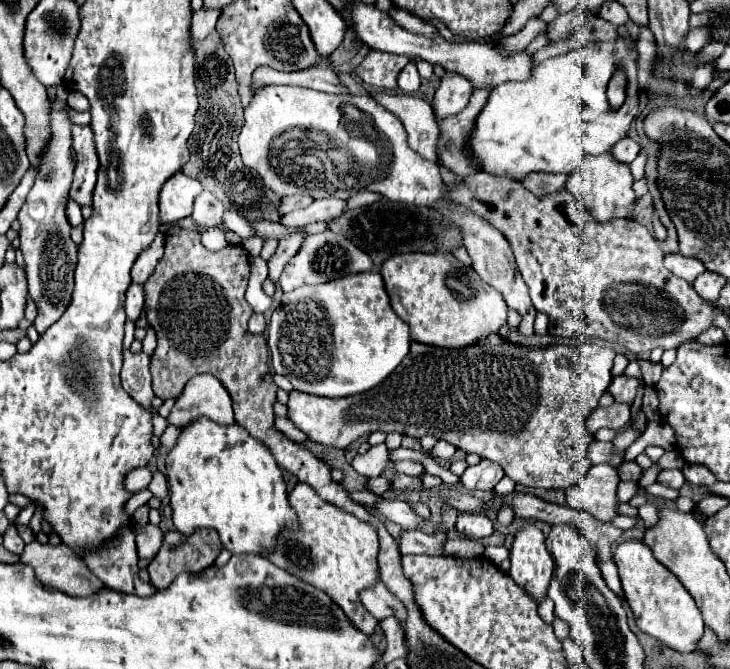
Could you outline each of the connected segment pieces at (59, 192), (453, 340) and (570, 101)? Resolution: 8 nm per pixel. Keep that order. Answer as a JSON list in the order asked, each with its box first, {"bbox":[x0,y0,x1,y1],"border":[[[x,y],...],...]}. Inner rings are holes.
[{"bbox":[18,98,78,334],"border":[[[58,98],[52,100],[50,108],[50,142],[40,154],[40,168],[36,170],[36,182],[18,212],[20,222],[20,250],[24,254],[24,266],[28,276],[28,294],[38,308],[34,328],[44,334],[68,308],[70,294],[74,290],[74,268],[78,260],[78,246],[72,242],[72,226],[66,218],[68,190],[74,176],[72,156],[72,120],[68,106]]]},{"bbox":[380,252,508,348],"border":[[[450,252],[394,254],[384,260],[380,274],[394,312],[410,326],[412,340],[440,348],[464,348],[506,324],[508,306],[500,292],[484,284]]]},{"bbox":[468,36,638,180],"border":[[[618,36],[614,42],[588,42],[580,50],[548,58],[532,70],[528,80],[512,80],[494,88],[476,118],[468,146],[478,166],[496,176],[522,180],[528,172],[572,174],[584,156],[604,154],[628,134],[638,114],[638,96],[636,40]],[[616,66],[626,70],[628,96],[618,110],[612,110],[606,88]]]}]

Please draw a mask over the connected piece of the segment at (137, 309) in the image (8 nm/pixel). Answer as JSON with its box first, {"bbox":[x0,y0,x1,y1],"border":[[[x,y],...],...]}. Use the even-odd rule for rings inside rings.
{"bbox":[126,282,144,322],"border":[[[132,282],[130,288],[126,290],[126,314],[128,314],[128,318],[132,318],[136,322],[138,316],[140,316],[140,312],[142,312],[142,304],[144,304],[142,284]]]}

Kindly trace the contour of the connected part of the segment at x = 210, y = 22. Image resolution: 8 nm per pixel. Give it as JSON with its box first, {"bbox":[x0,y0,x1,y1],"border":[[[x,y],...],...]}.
{"bbox":[190,10,220,44],"border":[[[196,10],[192,14],[192,26],[190,26],[190,42],[198,44],[202,42],[206,36],[210,36],[216,28],[216,20],[218,20],[220,12],[216,10]]]}

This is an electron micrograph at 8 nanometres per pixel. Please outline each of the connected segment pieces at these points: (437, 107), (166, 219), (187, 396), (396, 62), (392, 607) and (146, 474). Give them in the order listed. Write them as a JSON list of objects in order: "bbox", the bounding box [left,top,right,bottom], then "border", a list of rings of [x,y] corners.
[{"bbox":[432,72,474,120],"border":[[[444,72],[440,78],[440,86],[432,98],[432,110],[436,120],[444,120],[448,116],[454,116],[456,112],[462,112],[468,106],[468,100],[472,96],[474,88],[460,76],[458,72]]]},{"bbox":[160,172,202,224],"border":[[[176,172],[160,192],[160,224],[174,224],[192,214],[192,204],[202,192],[198,180]]]},{"bbox":[166,374,234,426],"border":[[[198,374],[192,378],[166,420],[172,426],[186,426],[200,416],[216,420],[224,426],[234,424],[232,400],[220,380],[212,374]]]},{"bbox":[356,50,410,90],"border":[[[370,50],[366,54],[366,58],[358,64],[356,74],[362,78],[364,84],[370,84],[380,90],[394,90],[394,88],[398,88],[398,84],[396,84],[398,74],[402,72],[402,68],[408,62],[410,60],[400,54]]]},{"bbox":[360,582,406,620],"border":[[[376,582],[372,588],[366,588],[364,592],[360,592],[360,600],[364,608],[368,608],[368,612],[374,614],[378,620],[392,616],[392,612],[398,620],[406,618],[404,604],[394,594],[390,594],[382,582]]]},{"bbox":[124,468,152,494],"border":[[[136,468],[136,470],[130,470],[124,478],[124,488],[130,492],[130,494],[136,494],[140,490],[144,490],[148,486],[152,478],[152,472],[148,468]]]}]

